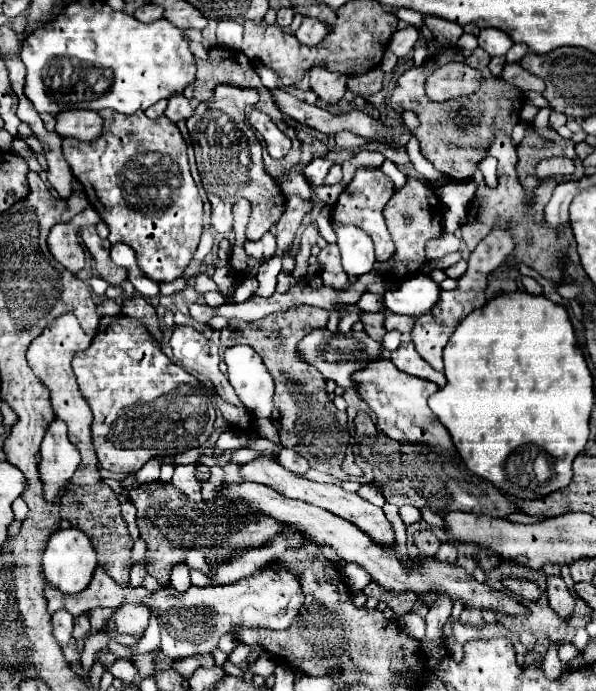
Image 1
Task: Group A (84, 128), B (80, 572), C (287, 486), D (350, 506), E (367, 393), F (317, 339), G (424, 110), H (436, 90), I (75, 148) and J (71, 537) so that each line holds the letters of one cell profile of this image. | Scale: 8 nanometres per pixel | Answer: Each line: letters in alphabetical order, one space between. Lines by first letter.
A
B J
C D
E
F
G
H
I

